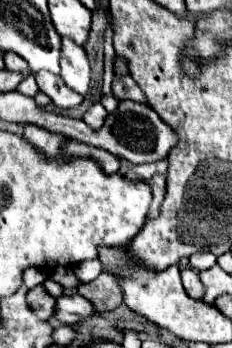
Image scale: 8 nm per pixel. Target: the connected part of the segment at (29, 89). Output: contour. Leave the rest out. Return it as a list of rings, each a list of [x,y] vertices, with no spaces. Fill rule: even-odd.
[[[28,76],[28,78],[24,78],[22,80],[22,84],[16,88],[18,92],[22,92],[22,94],[26,94],[26,96],[36,96],[40,90],[38,90],[38,86],[36,86],[36,80],[34,80],[34,76]]]

